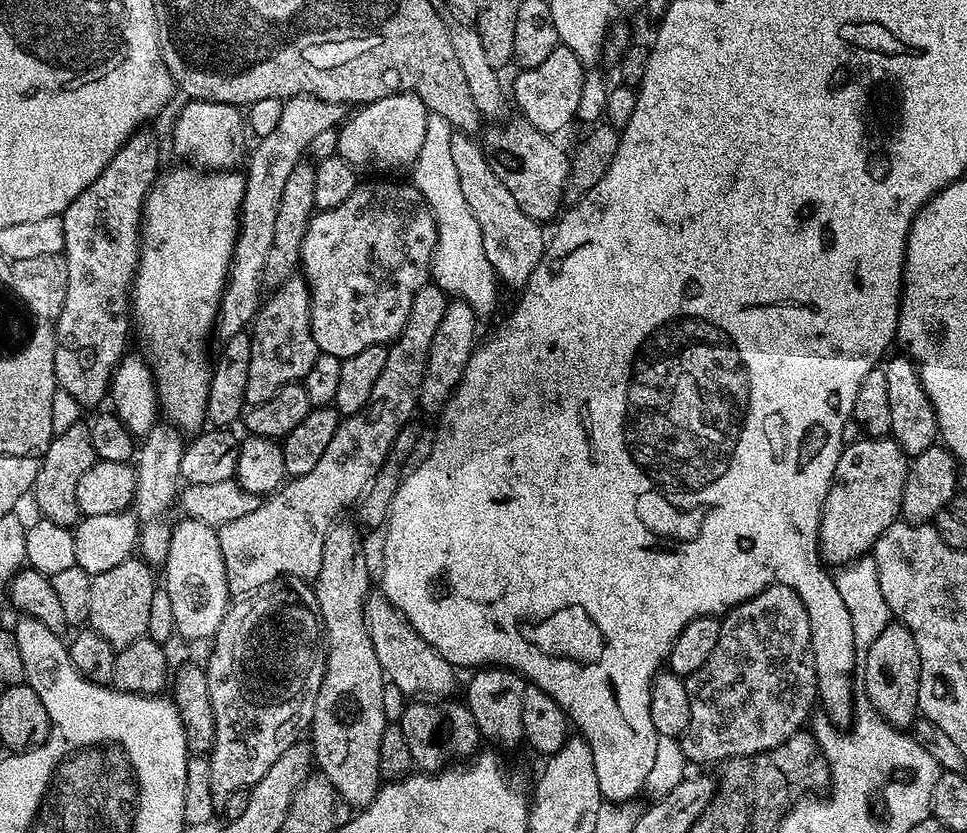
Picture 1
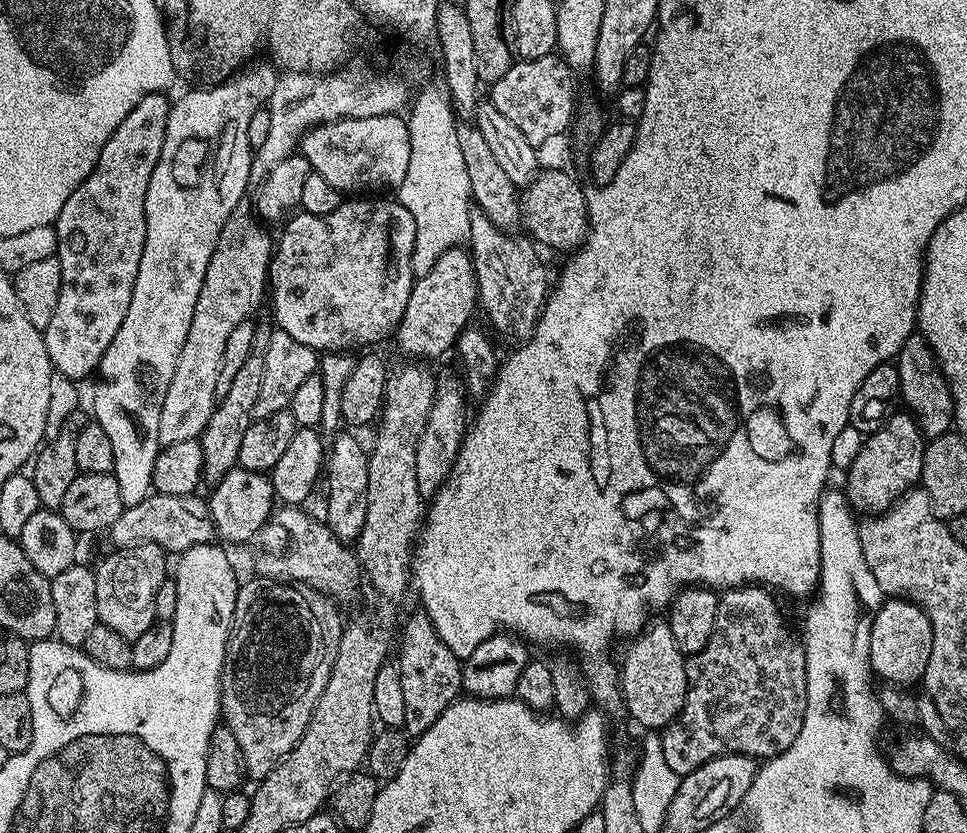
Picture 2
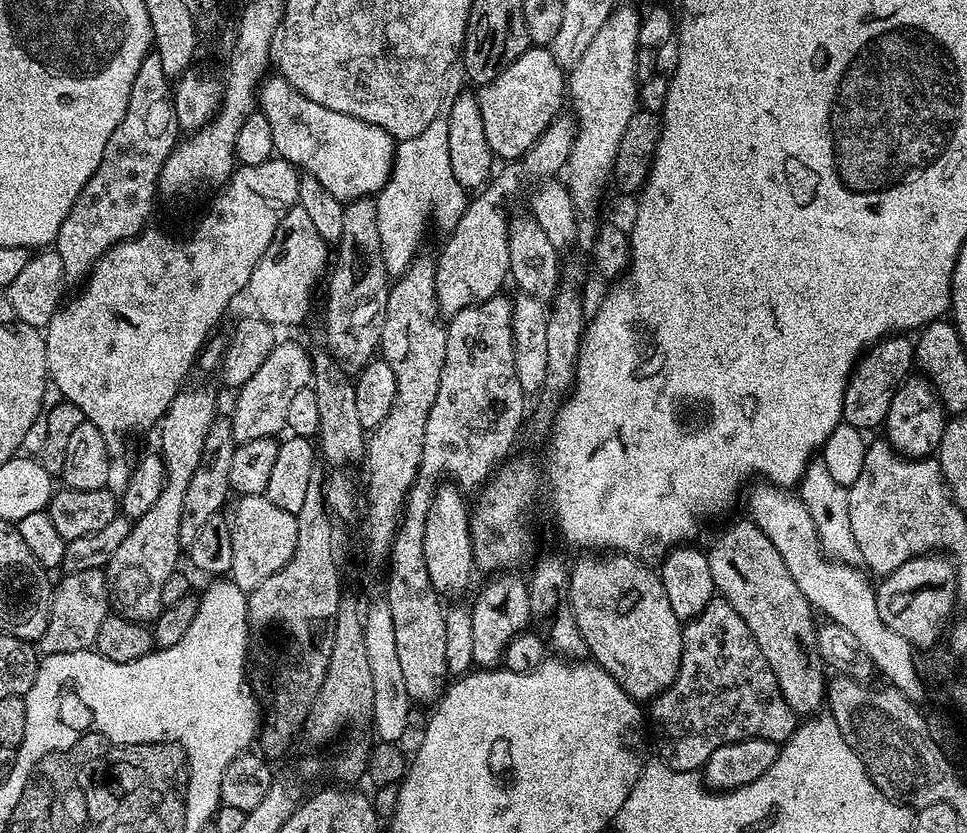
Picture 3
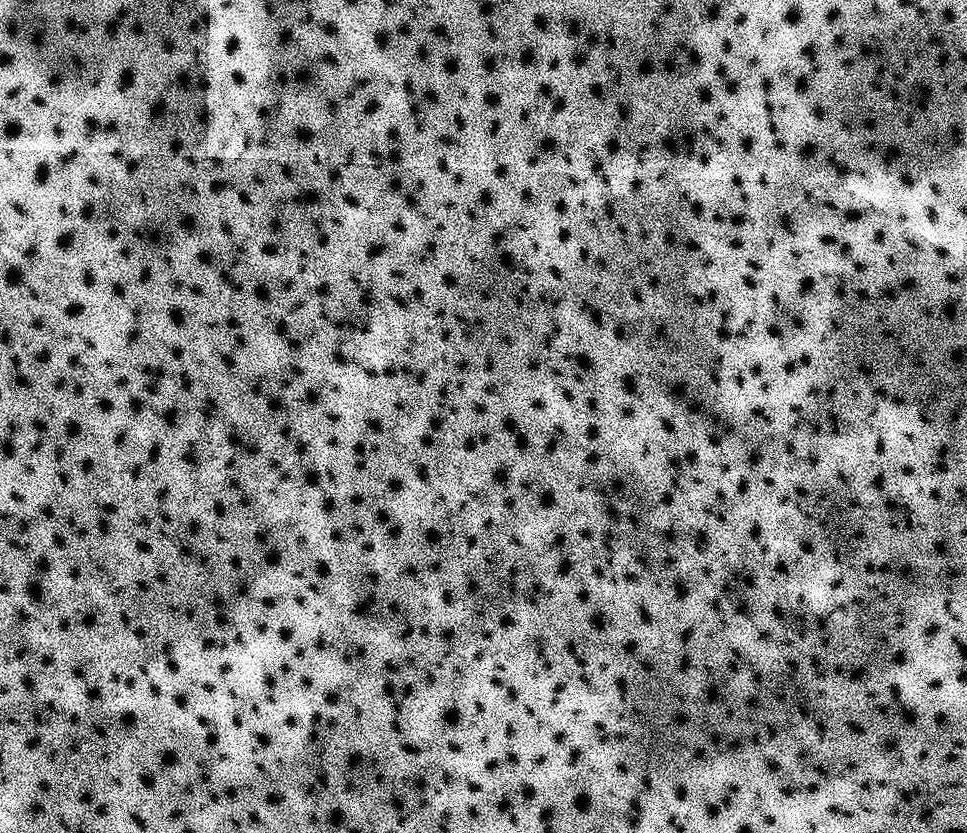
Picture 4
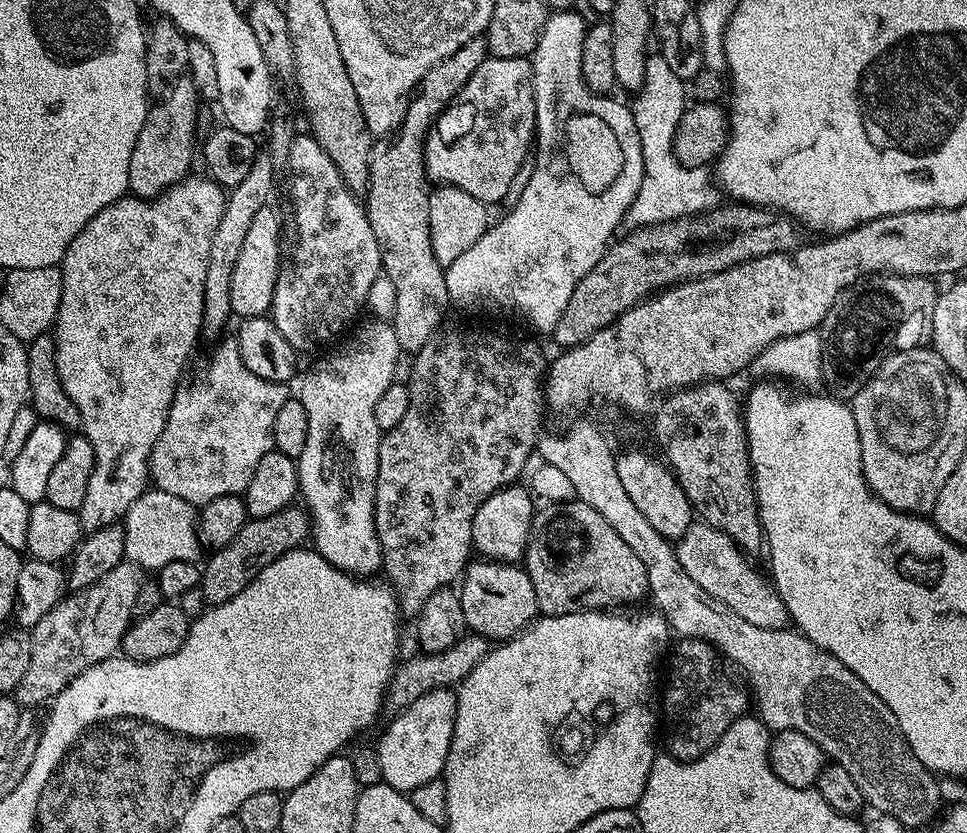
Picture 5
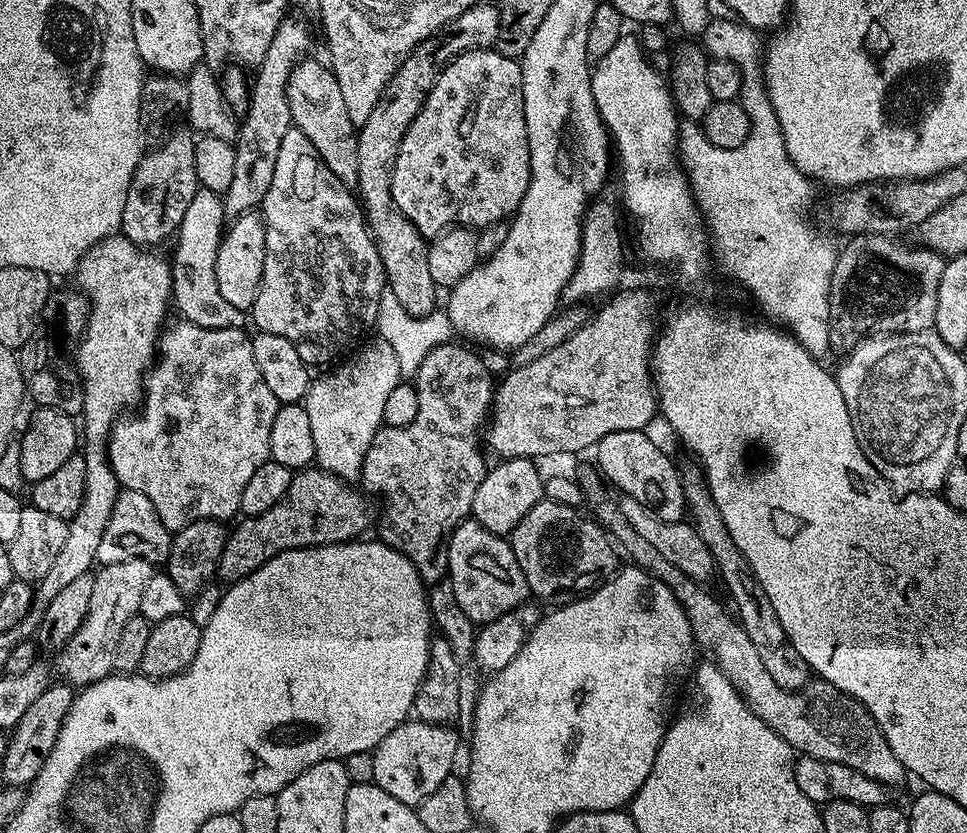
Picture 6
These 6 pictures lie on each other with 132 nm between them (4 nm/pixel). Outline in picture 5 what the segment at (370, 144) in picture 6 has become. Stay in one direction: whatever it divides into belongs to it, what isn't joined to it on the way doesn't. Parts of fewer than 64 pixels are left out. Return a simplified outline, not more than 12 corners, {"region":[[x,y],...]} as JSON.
{"region":[[476,36],[372,145],[366,211],[405,353],[445,323],[424,143],[489,56]]}

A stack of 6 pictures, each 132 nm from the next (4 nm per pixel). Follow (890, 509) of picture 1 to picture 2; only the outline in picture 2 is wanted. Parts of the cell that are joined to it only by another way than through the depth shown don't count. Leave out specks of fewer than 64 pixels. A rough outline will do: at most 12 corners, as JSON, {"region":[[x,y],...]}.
{"region":[[898,410],[846,469],[853,509],[879,514],[920,484],[926,437]]}

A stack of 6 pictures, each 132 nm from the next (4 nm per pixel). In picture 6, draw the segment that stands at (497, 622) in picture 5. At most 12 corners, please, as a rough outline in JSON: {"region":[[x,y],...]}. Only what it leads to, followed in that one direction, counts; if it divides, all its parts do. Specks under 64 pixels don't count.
{"region":[[469,518],[446,547],[462,614],[494,622],[529,599],[505,537]]}

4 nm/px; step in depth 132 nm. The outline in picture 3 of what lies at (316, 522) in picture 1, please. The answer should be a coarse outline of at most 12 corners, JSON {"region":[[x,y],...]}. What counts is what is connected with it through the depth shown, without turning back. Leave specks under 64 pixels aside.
{"region":[[509,163],[447,233],[436,301],[451,318],[501,295],[510,276]]}

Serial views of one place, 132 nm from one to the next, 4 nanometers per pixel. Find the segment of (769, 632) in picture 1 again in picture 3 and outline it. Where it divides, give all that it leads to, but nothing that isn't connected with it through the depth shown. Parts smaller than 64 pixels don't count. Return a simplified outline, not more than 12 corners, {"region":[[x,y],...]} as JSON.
{"region":[[738,610],[683,625],[651,701],[659,759],[703,769],[723,744],[786,742],[798,717]]}

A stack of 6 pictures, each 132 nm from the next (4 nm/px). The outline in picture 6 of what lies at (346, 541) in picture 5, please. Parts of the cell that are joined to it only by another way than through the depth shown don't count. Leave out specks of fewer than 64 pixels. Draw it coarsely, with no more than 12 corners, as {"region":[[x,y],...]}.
{"region":[[379,338],[309,383],[315,463],[349,482],[402,383]]}

